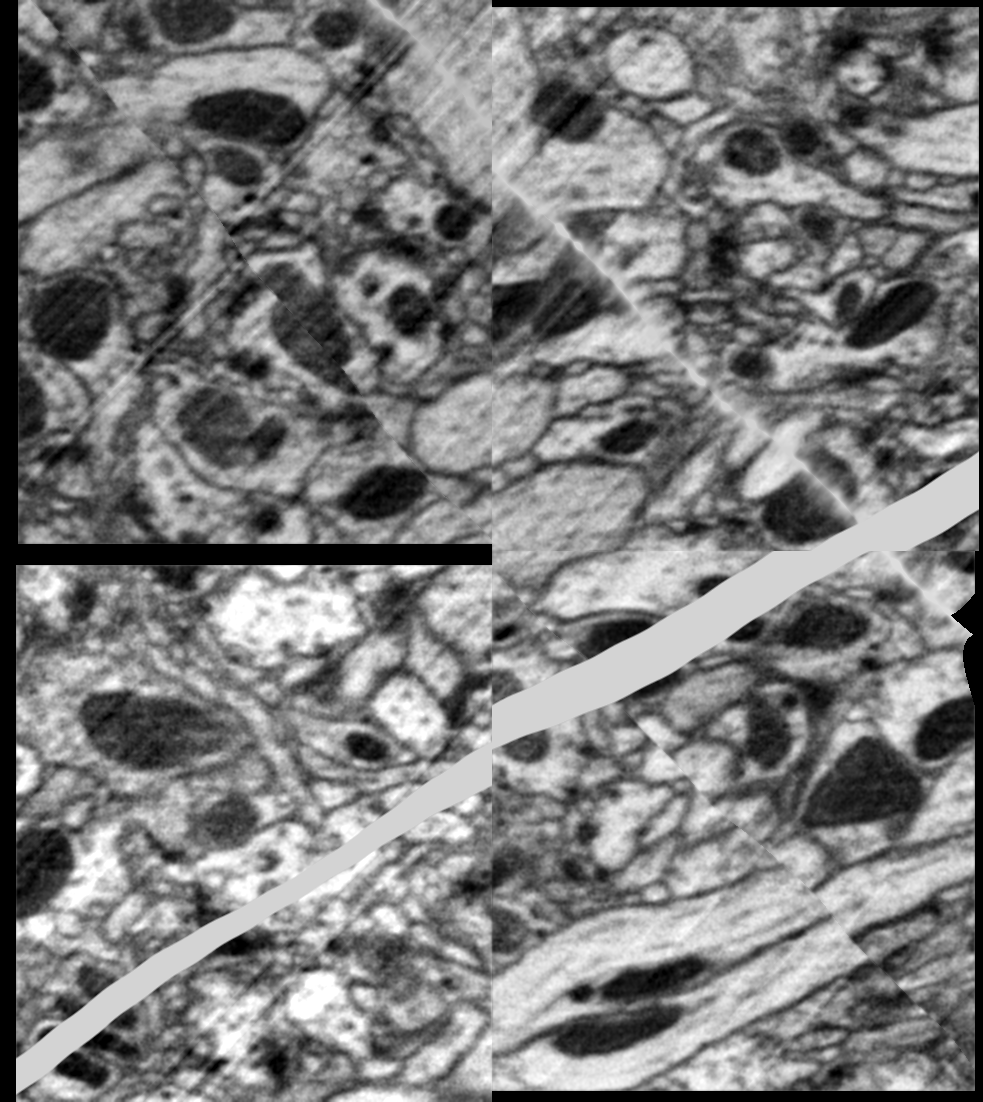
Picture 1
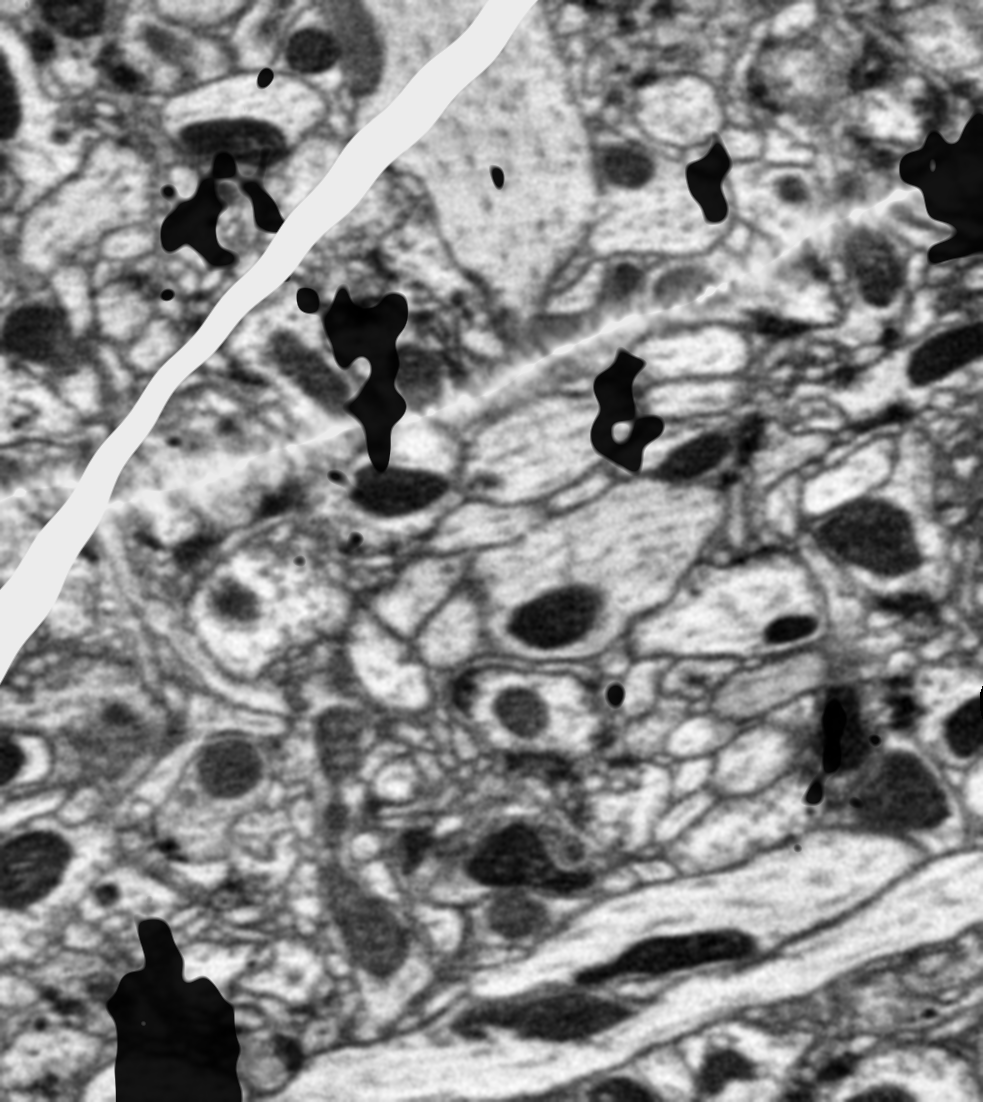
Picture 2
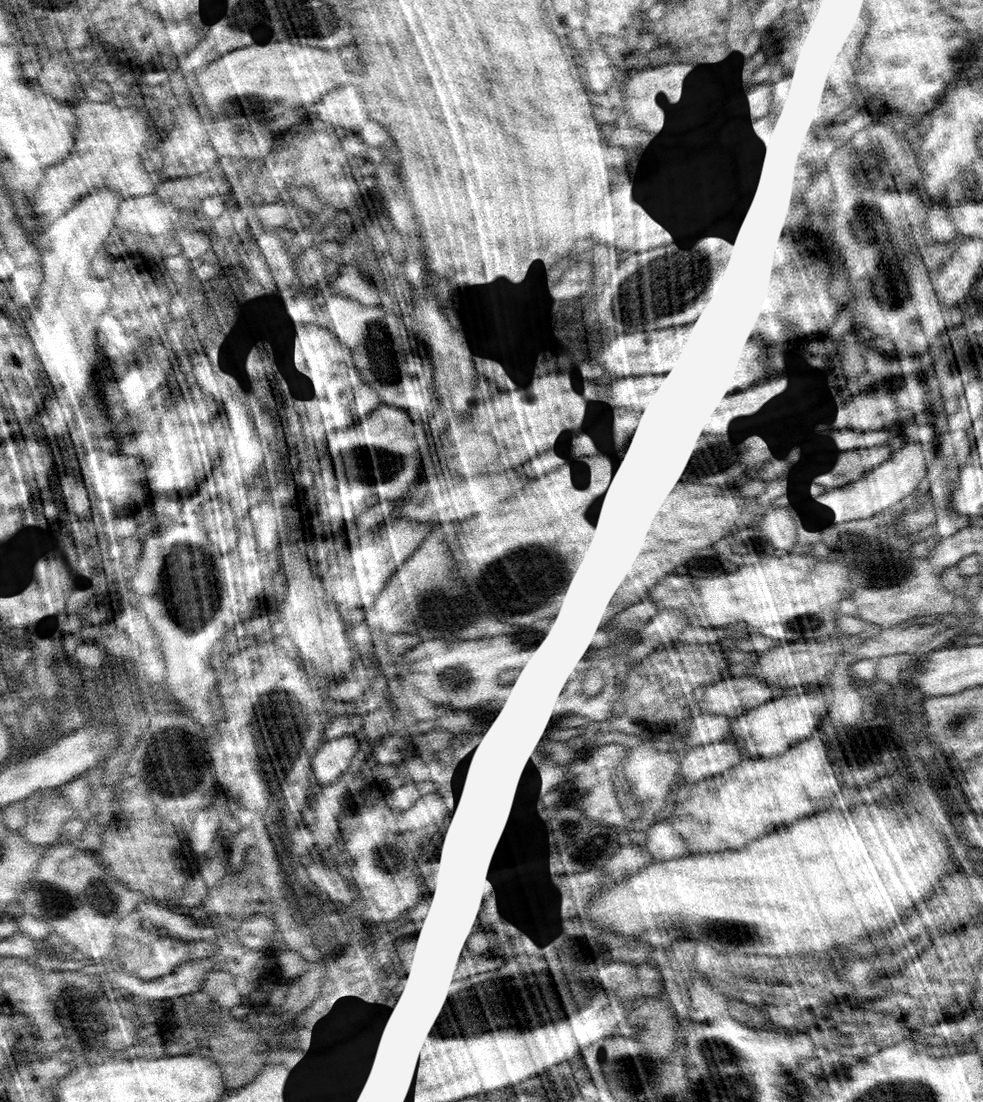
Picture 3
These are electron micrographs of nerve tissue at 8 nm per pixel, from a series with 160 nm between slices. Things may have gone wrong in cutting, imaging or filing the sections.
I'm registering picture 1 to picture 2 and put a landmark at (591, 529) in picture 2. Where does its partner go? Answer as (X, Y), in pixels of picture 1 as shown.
(544, 500)

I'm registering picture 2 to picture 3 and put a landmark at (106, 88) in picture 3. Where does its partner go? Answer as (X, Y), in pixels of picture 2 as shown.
(123, 110)

